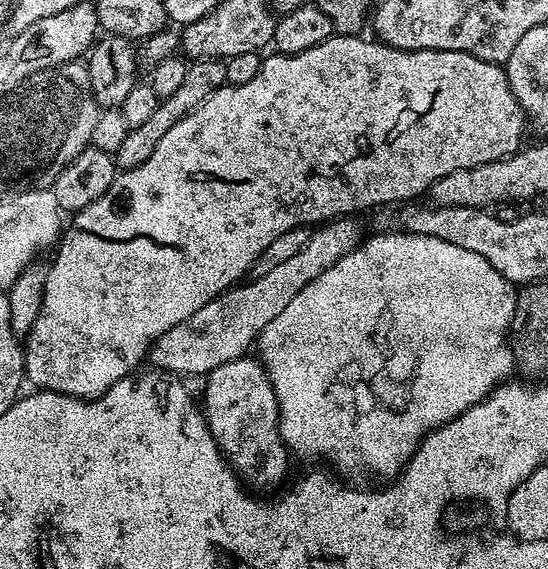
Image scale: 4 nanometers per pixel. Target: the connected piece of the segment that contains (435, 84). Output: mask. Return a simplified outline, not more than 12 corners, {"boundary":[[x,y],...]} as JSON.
{"boundary":[[335,34],[73,213],[24,337],[95,400],[280,234],[523,147],[503,65]]}

